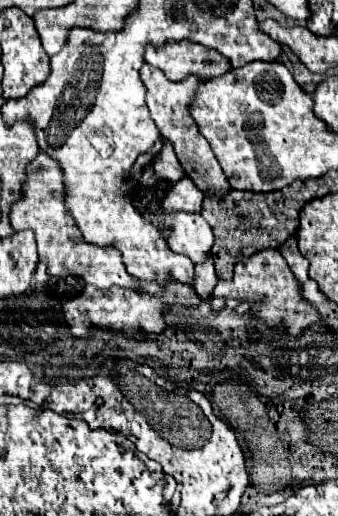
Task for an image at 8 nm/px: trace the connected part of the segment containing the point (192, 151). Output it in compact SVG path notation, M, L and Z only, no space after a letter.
M143 65L141 67L141 81L147 89L147 95L145 95L145 103L147 103L147 109L151 113L151 119L155 121L159 133L173 143L173 149L175 149L175 155L185 171L185 175L189 175L193 179L193 183L197 183L197 187L205 193L215 193L215 195L225 195L229 191L229 183L207 143L207 139L203 139L203 135L199 133L197 125L193 123L193 117L189 115L187 107L191 103L191 97L197 93L197 85L199 85L199 77L191 77L191 79L185 79L185 81L179 81L179 83L173 83L169 81L167 77L161 75L159 69L155 67L149 67L149 65Z

